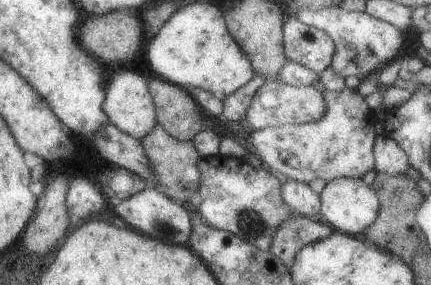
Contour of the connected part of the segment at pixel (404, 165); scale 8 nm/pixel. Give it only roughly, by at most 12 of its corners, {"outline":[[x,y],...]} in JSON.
{"outline":[[387,133],[376,137],[375,169],[406,174],[406,152]]}

